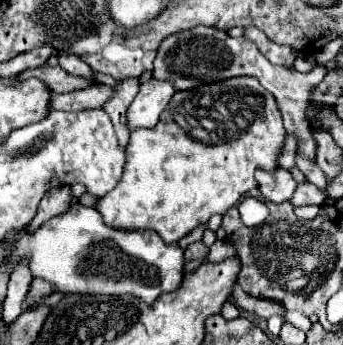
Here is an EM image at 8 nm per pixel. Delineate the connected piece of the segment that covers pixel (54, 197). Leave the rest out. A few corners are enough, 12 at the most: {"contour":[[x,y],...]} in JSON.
{"contour":[[59,185],[45,193],[35,221],[37,229],[47,219],[65,213],[71,205],[71,185]]}

